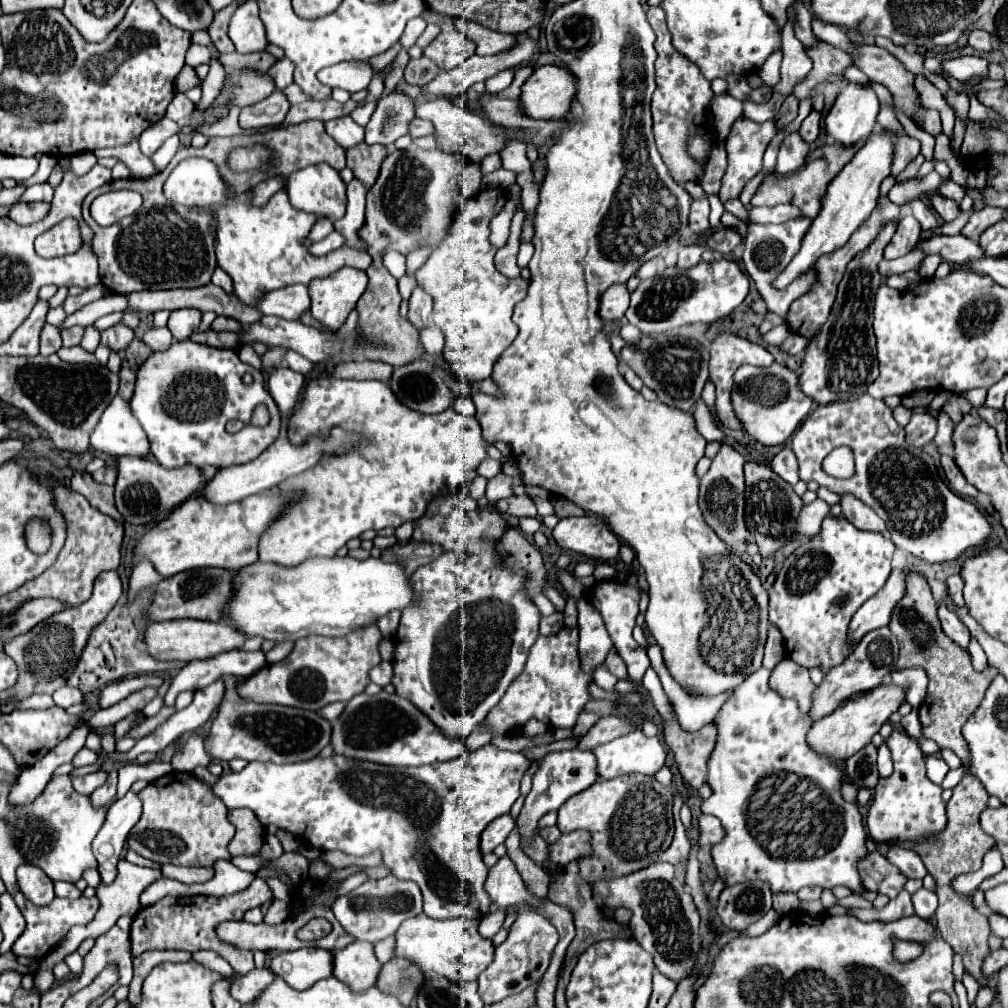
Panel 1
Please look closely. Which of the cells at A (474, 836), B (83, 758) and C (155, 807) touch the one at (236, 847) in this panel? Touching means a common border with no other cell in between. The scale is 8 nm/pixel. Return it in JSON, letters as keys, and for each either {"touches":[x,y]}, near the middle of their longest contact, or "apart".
{"A":{"touches":[252,812]},"B":"apart","C":{"touches":[234,833]}}

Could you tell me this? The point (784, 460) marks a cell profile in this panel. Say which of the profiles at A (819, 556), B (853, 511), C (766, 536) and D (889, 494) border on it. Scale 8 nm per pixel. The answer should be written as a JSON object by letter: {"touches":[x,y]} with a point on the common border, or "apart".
{"A":"apart","B":"apart","C":{"touches":[780,476]},"D":{"touches":[796,458]}}

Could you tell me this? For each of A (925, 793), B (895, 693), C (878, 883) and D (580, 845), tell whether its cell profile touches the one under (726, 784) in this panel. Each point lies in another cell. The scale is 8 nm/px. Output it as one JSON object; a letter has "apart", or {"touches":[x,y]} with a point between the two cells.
{"A":{"touches":[866,829]},"B":{"touches":[815,750]},"C":{"touches":[859,870]},"D":"apart"}

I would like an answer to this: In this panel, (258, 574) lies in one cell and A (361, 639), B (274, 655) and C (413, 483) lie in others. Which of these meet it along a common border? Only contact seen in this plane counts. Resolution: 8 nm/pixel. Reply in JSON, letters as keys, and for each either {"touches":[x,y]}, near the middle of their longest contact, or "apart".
{"A":{"touches":[336,637]},"B":{"touches":[286,640]},"C":{"touches":[297,564]}}

